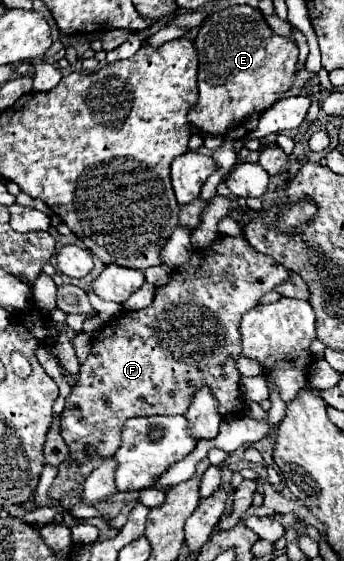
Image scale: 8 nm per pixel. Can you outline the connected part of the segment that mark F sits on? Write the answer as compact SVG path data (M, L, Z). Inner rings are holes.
M221 236L211 248L195 250L187 264L173 270L169 284L155 290L155 300L147 308L123 312L119 318L105 322L93 336L91 354L81 364L79 384L71 390L71 396L65 398L61 434L71 450L71 458L75 462L83 462L85 446L93 446L103 458L115 454L121 444L121 428L125 426L125 420L155 414L185 414L191 394L201 386L209 386L213 390L223 416L241 414L245 402L239 392L241 374L235 366L241 356L241 316L255 308L263 294L271 292L289 276L289 268L265 254L255 252L243 236Z

